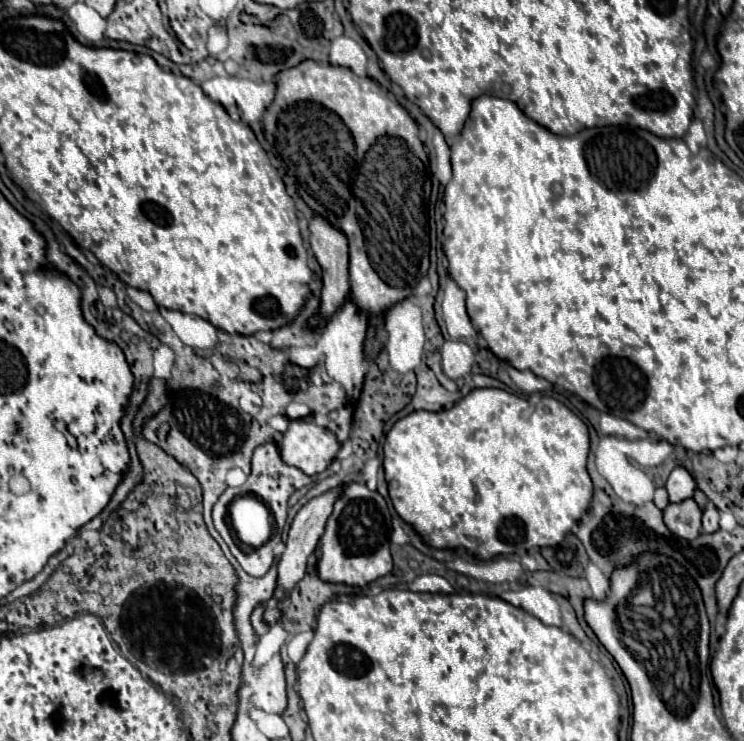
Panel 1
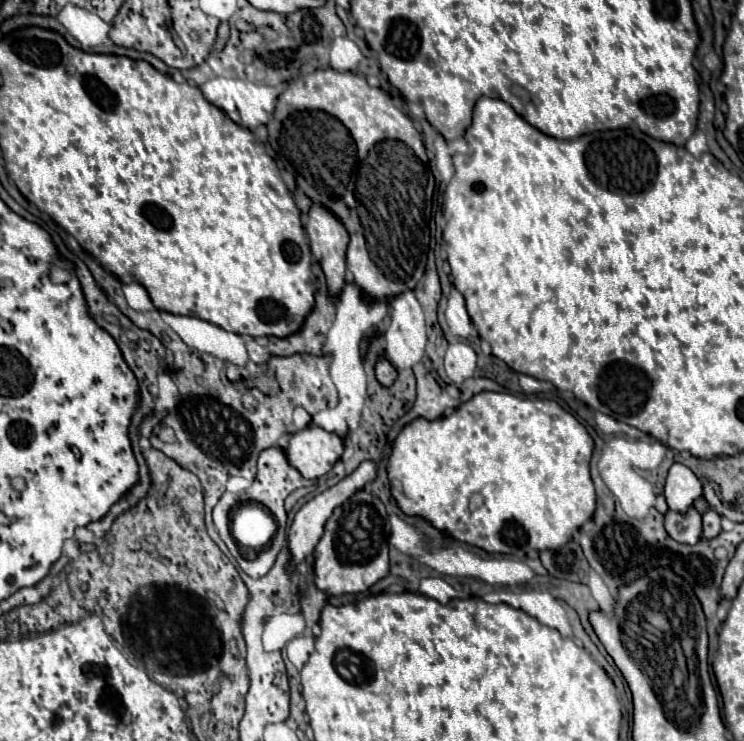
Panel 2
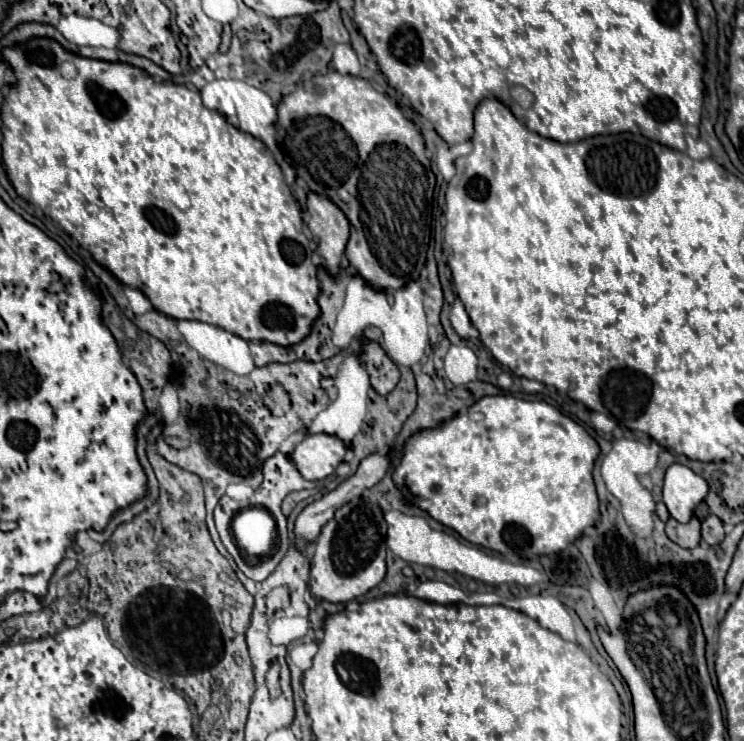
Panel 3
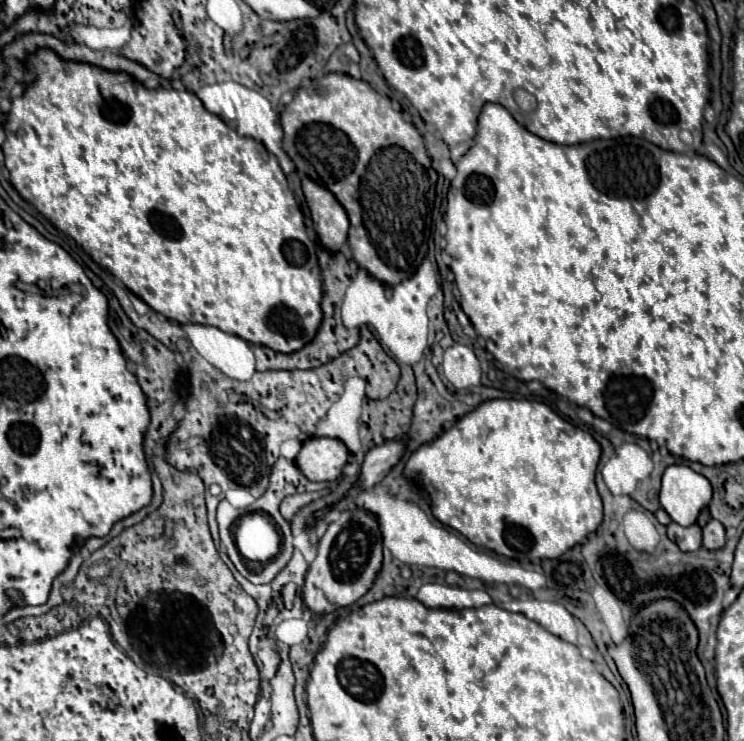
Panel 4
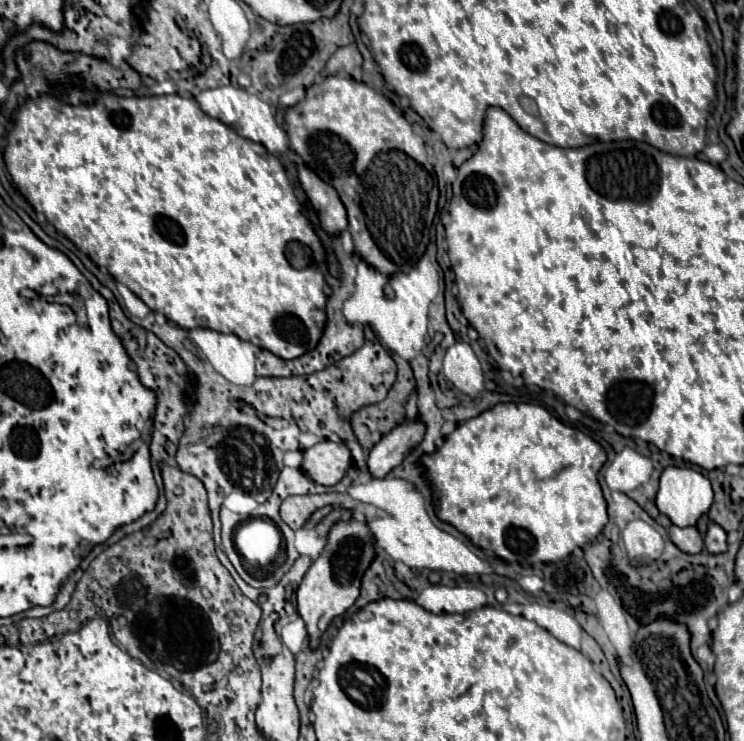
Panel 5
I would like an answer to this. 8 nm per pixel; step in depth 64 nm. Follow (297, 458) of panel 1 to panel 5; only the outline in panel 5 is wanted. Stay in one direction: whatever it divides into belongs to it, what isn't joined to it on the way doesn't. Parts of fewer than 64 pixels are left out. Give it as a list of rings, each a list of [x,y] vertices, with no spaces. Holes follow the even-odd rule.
[[[330,440],[314,444],[312,448],[304,450],[302,456],[302,470],[308,474],[308,478],[322,486],[338,484],[352,462],[352,454],[346,444],[336,444]]]

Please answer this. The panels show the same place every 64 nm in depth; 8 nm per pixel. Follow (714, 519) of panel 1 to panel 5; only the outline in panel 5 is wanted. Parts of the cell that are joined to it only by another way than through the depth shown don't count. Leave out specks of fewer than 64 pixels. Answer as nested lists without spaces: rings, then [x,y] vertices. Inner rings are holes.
[[[710,524],[708,526],[708,534],[704,538],[704,548],[706,548],[708,554],[722,554],[722,552],[726,552],[726,548],[728,548],[726,532],[718,524]]]

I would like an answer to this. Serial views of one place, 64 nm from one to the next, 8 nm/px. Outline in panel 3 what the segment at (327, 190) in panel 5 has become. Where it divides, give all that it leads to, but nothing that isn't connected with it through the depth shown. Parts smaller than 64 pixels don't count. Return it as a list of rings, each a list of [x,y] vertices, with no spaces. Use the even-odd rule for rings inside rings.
[[[308,190],[308,214],[308,228],[316,242],[316,250],[324,258],[328,272],[336,274],[340,270],[342,254],[348,242],[348,218],[330,198],[312,190]]]

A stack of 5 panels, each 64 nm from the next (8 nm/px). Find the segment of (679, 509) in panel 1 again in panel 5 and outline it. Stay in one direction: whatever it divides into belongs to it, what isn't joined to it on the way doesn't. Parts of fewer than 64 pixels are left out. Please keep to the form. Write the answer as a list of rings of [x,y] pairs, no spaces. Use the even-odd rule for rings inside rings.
[[[670,526],[668,530],[670,540],[686,554],[700,554],[704,550],[704,542],[702,536],[698,534],[696,528],[688,526],[688,528],[680,528],[680,526]]]

